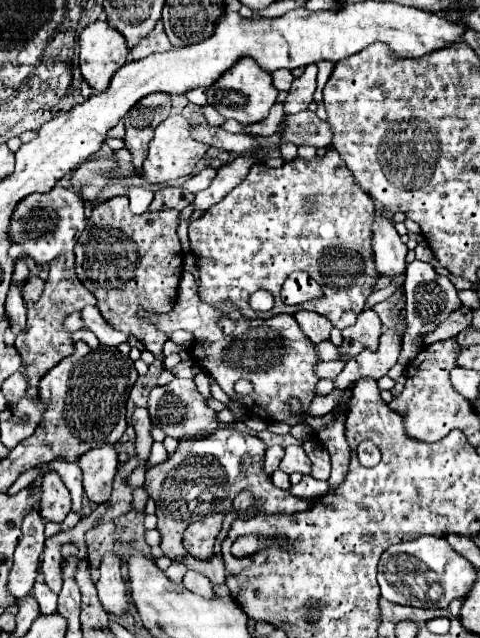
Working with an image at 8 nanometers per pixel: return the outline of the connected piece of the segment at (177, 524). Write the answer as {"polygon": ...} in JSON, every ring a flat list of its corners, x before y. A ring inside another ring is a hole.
{"polygon":[[226,427,210,433,208,437,188,439,186,443,180,443,176,453,170,457,170,475,146,475,144,489,156,501,156,529,162,533,160,547,168,559,184,563,188,565,188,569,206,575,214,585,222,585,226,581,226,575,220,553,214,553,210,559,200,561,182,547,182,533,190,523,214,513,230,513,232,501,240,491,252,493,256,507,264,513,296,513,306,511,312,505,308,499,292,497,290,491,282,491,270,483,270,477,262,471,266,449,266,443,262,443,262,439,258,439,256,435,246,435,238,429]]}

